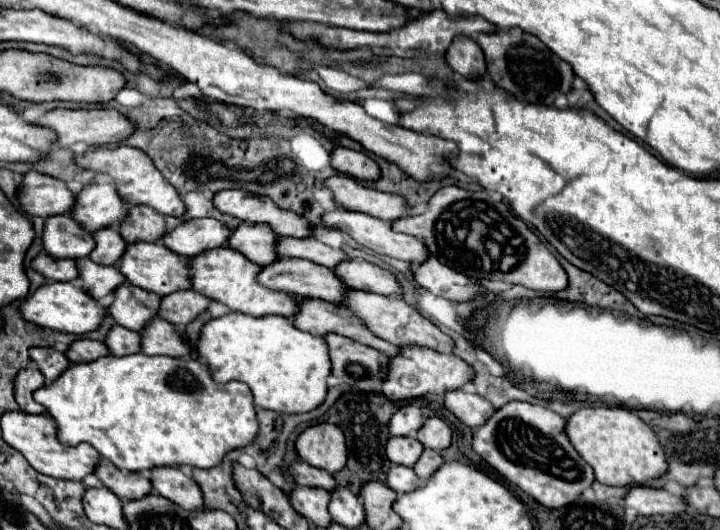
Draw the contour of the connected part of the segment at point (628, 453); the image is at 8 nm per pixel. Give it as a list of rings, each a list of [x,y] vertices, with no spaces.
[[[583,407],[575,415],[567,419],[567,435],[577,449],[577,453],[593,467],[595,479],[605,483],[605,485],[615,485],[615,487],[635,487],[635,485],[645,485],[647,481],[659,479],[669,471],[667,465],[667,455],[665,447],[661,447],[657,433],[641,421],[635,413],[623,407]]]

